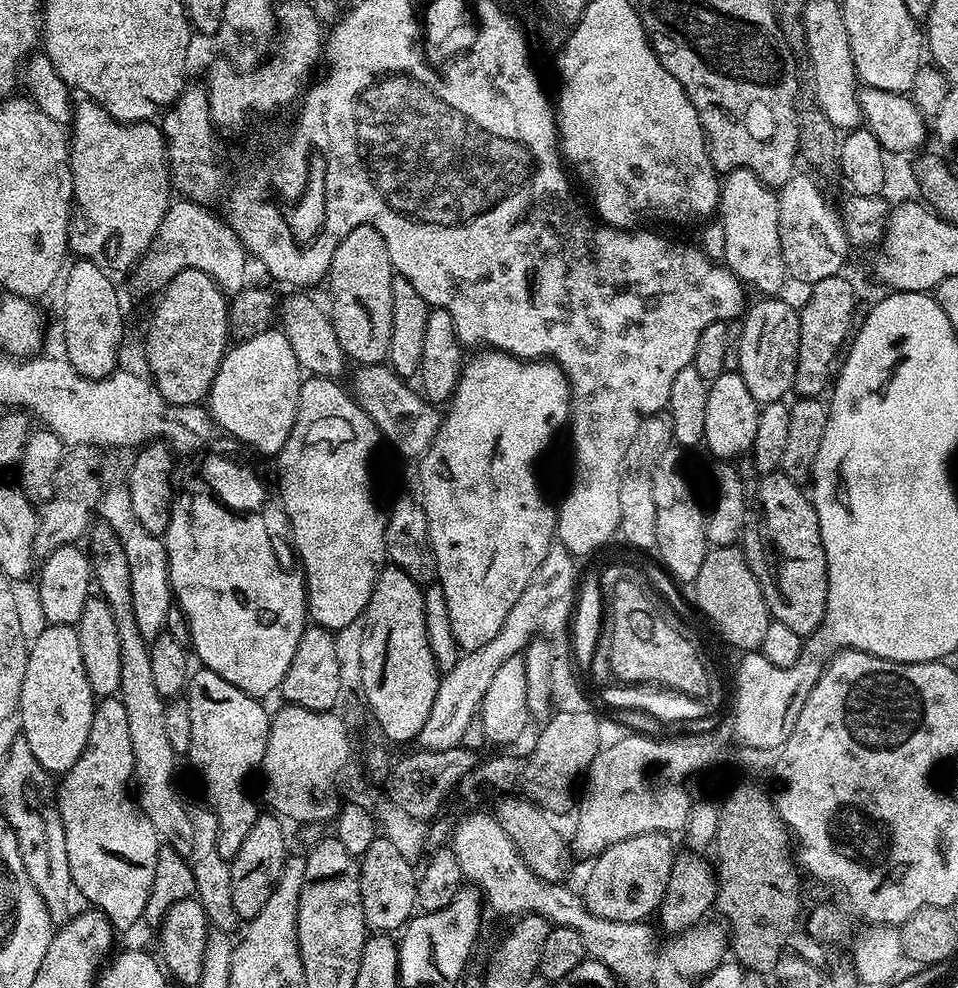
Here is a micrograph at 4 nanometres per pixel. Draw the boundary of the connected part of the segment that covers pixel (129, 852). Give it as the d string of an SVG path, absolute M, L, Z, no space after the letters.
M104 698L97 703L94 710L94 718L90 722L90 738L86 742L86 750L74 762L74 766L69 772L63 773L62 779L58 784L58 795L56 797L56 807L60 810L62 826L66 830L66 858L70 858L70 878L72 879L73 889L80 892L89 900L91 907L95 911L103 912L108 921L111 922L113 929L132 928L137 923L141 923L144 911L146 910L146 898L150 898L150 890L154 886L154 866L158 862L158 850L162 846L160 836L150 826L150 818L146 818L140 805L130 795L130 781L133 779L132 771L134 770L134 750L130 750L130 726L126 722L126 706L118 698Z

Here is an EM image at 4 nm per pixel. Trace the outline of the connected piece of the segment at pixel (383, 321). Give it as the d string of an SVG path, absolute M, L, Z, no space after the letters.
M363 224L354 230L350 230L350 234L346 234L346 238L342 238L338 242L338 248L332 255L326 277L326 284L332 287L330 315L345 357L349 361L356 360L357 365L382 364L387 361L388 351L390 350L390 334L392 333L392 311L394 310L393 275L390 250L386 250L386 242L381 229Z

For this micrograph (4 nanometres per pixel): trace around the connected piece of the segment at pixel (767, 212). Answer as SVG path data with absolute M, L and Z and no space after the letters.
M735 168L734 171L727 173L727 175L723 177L720 185L720 207L718 209L718 218L722 222L722 230L726 230L726 254L724 255L723 263L740 280L741 284L747 286L749 289L757 288L757 290L760 291L760 294L779 293L776 291L783 286L784 280L786 281L781 239L778 234L778 204L777 193L769 188L768 185L762 183L762 181L760 181L760 179L750 170L746 170L745 168Z

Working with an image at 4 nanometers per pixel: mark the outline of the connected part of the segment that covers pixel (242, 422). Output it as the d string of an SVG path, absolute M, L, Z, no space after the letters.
M269 330L254 334L254 338L233 343L224 353L222 362L216 371L212 389L206 397L206 407L213 425L224 432L229 432L236 440L257 448L266 455L275 457L286 446L290 430L296 421L298 394L302 383L302 369L298 358L294 358L294 346L290 346L288 335L283 330Z

